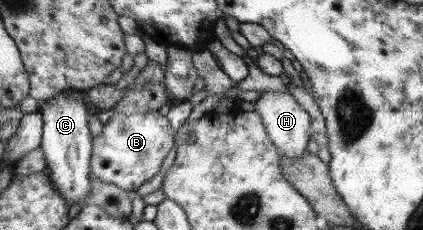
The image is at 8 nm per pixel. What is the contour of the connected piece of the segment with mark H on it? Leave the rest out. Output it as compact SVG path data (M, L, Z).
M258 91L259 97L252 102L262 125L277 153L288 160L296 160L305 155L310 140L310 116L289 92Z

